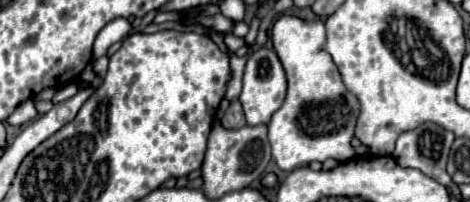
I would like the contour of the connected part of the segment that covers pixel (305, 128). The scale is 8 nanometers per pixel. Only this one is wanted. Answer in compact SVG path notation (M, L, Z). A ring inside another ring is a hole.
M282 16L272 26L270 38L274 42L274 50L286 70L288 78L288 94L282 104L282 108L272 116L272 122L268 124L268 140L272 150L272 160L286 172L308 166L310 162L318 160L324 162L326 158L334 160L350 160L356 156L350 140L354 136L354 126L358 118L358 100L354 94L350 94L342 82L342 76L338 74L338 68L334 66L330 54L324 50L326 42L326 30L320 20L316 22L304 22L296 16Z

